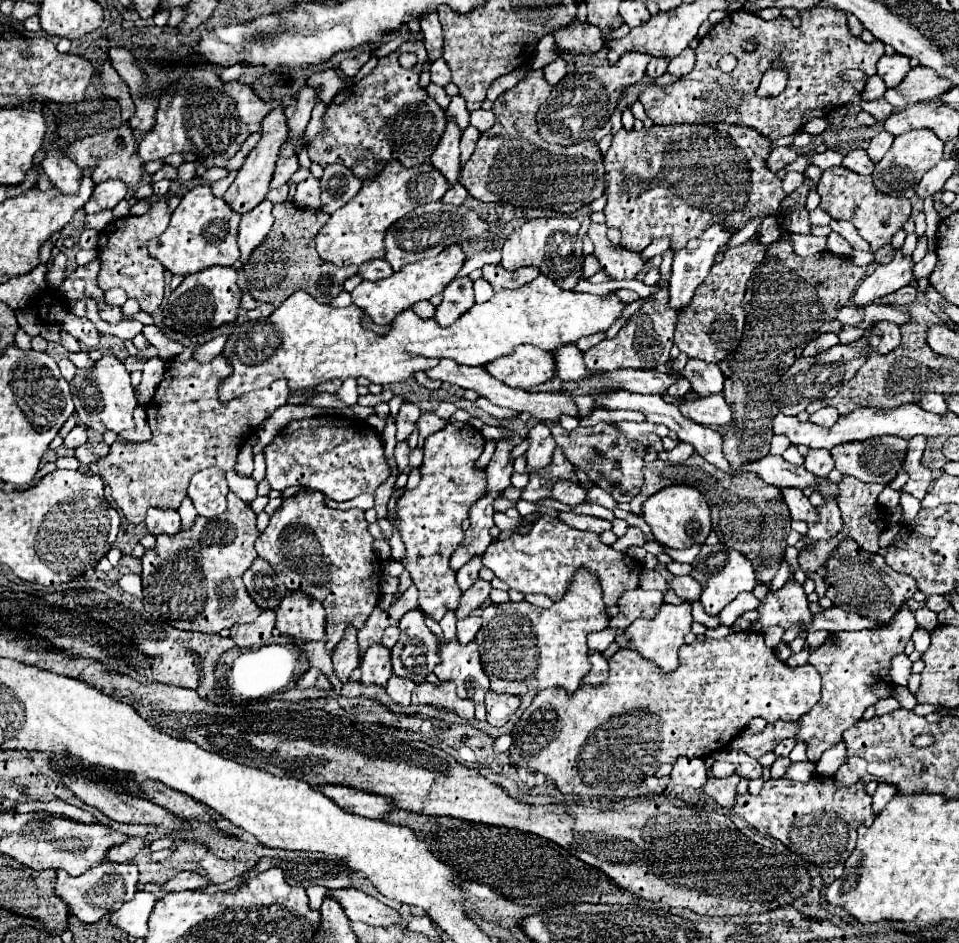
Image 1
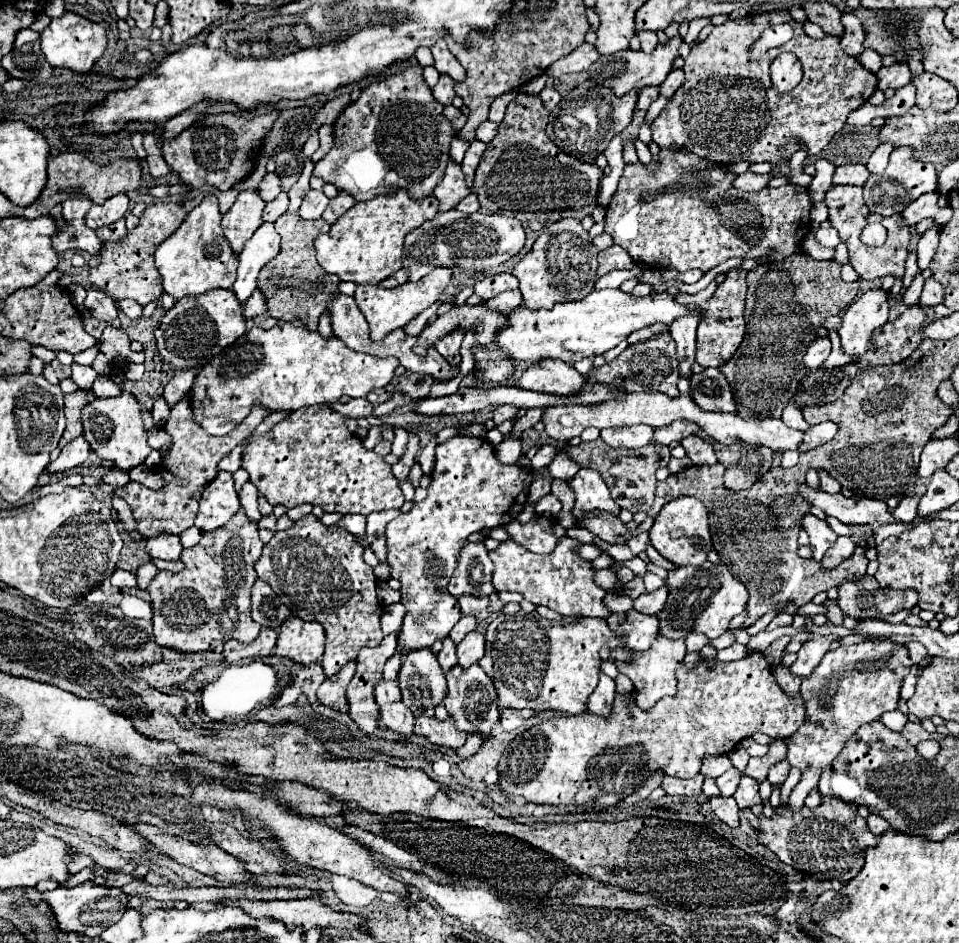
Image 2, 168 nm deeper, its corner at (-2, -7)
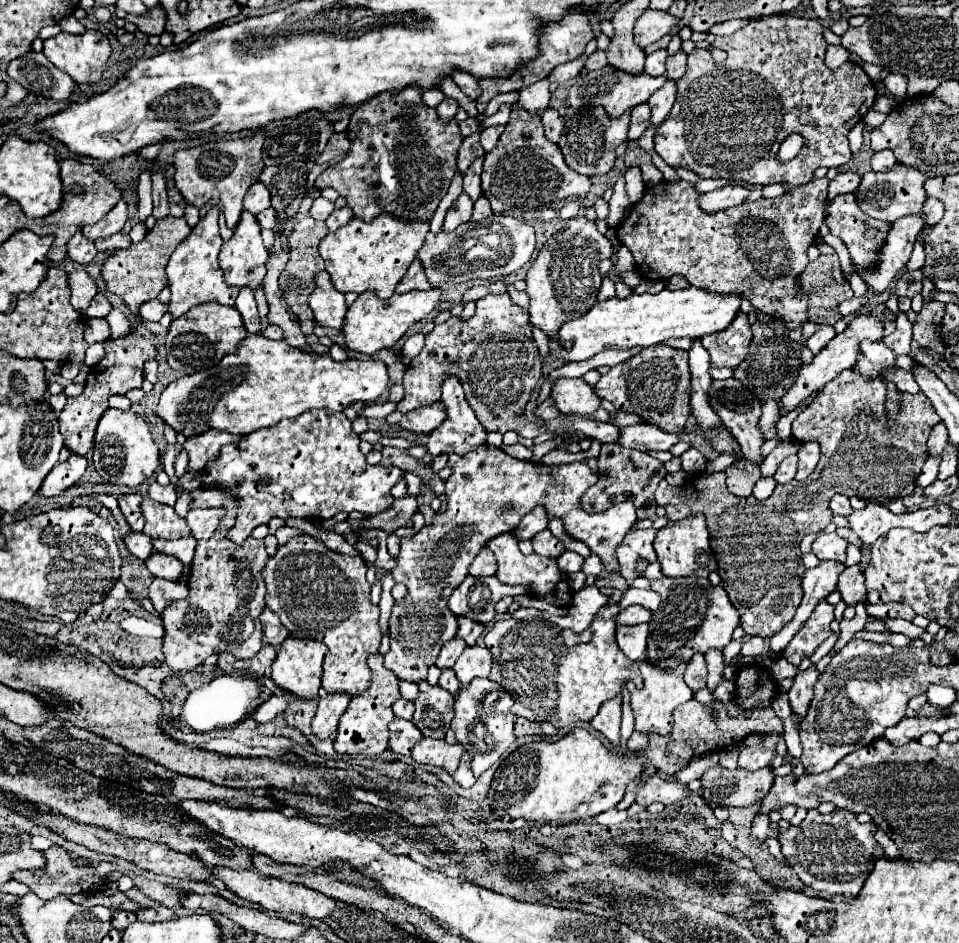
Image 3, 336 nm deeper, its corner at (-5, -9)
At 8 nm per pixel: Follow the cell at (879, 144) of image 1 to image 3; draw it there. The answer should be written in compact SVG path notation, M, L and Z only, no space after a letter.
M888 149L878 151L878 153L872 155L872 171L882 171L882 173L886 173L886 171L890 171L896 163L898 163L898 161L896 161L894 153L890 153Z

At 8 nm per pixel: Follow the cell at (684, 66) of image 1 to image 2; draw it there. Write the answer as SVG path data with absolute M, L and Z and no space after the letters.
M673 69L667 75L667 79L661 83L661 95L671 97L683 85L683 81L685 81L685 71L683 69Z

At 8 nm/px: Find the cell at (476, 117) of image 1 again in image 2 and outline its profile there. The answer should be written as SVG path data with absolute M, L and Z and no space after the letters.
M483 121L477 127L477 139L483 143L489 143L495 135L497 135L497 123L493 123L493 121Z

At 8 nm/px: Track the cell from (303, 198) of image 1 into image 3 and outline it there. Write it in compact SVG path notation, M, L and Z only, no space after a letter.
M318 197L318 199L314 199L314 205L312 205L312 209L310 209L310 215L312 215L314 219L326 221L332 211L334 211L334 203L328 201L328 199L324 199L324 197Z

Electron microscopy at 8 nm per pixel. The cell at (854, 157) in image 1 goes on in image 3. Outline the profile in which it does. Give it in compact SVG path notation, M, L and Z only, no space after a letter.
M852 171L848 173L840 173L834 181L830 181L830 187L828 187L828 199L834 199L838 195L844 195L844 193L854 193L856 187L860 183L860 177Z

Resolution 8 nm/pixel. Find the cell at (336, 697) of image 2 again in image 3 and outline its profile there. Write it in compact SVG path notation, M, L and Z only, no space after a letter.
M322 695L318 699L316 717L312 719L312 733L318 739L328 739L330 735L334 735L348 703L350 699L346 699L346 695Z

